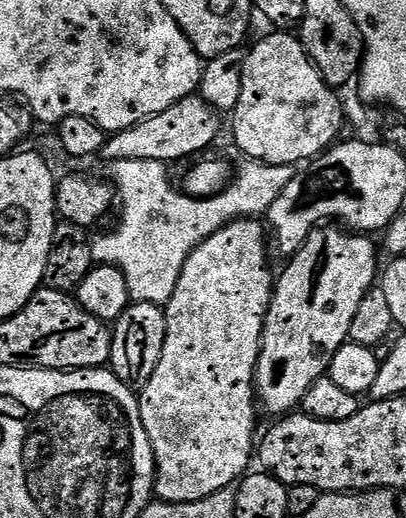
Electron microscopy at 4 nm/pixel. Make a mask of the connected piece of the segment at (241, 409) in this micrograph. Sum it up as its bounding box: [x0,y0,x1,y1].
[137,218,273,501]

